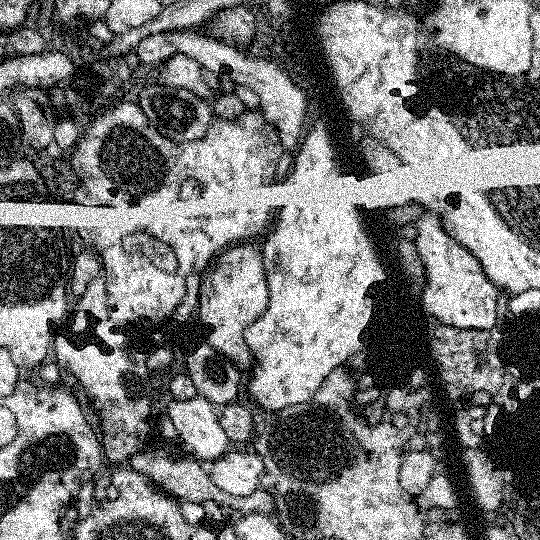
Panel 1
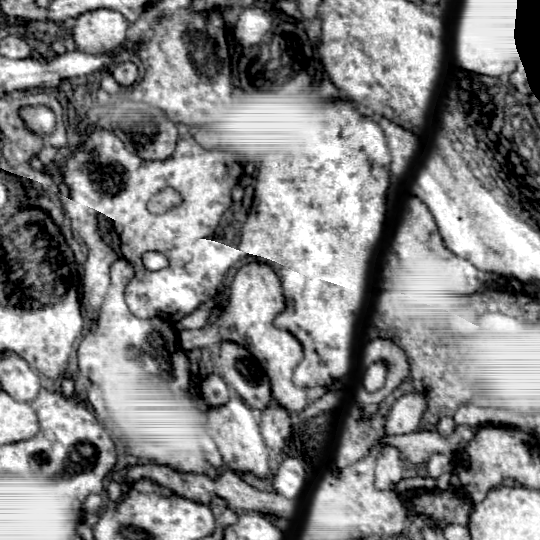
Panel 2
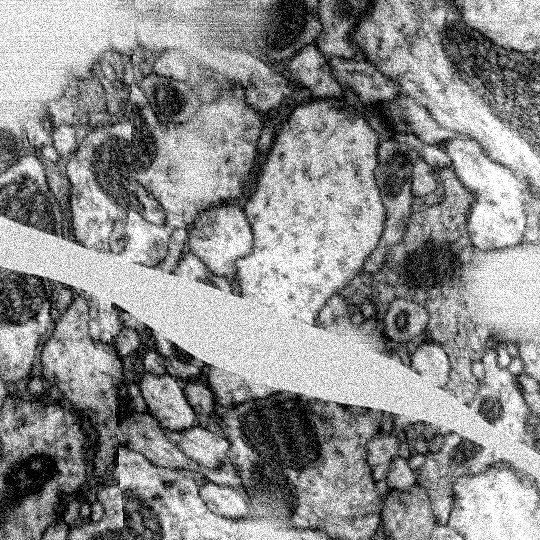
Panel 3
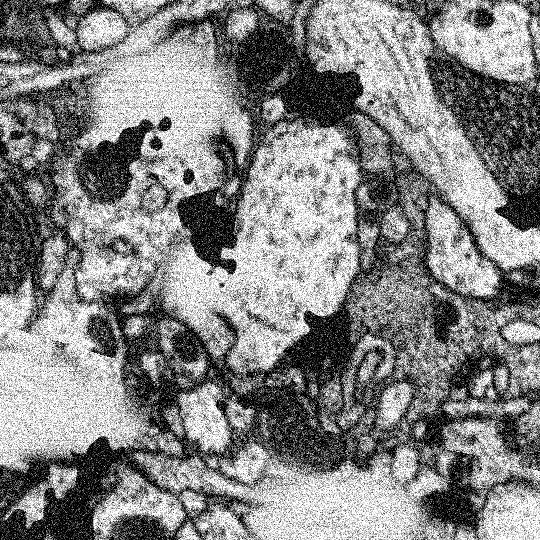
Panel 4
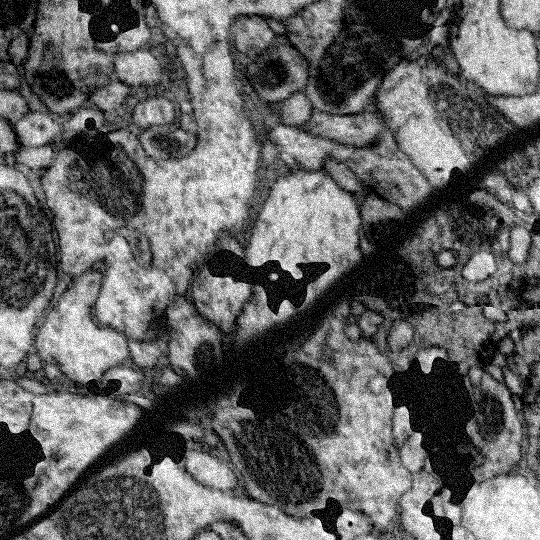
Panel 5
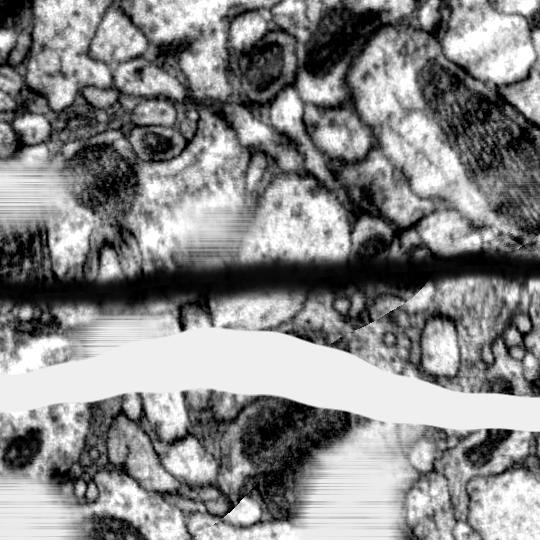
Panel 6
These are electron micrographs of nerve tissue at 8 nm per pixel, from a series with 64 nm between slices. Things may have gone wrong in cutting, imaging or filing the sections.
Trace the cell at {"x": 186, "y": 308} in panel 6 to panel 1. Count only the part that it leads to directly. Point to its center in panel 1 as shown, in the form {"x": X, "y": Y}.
{"x": 236, "y": 420}

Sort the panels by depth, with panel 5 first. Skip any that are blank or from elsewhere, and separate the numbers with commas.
5, 6, 3, 1, 4, 2

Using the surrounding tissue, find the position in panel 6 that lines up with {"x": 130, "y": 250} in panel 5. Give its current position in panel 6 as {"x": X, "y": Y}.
{"x": 117, "y": 249}

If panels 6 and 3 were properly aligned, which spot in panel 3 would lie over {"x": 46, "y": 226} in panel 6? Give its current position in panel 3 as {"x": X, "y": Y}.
{"x": 71, "y": 208}

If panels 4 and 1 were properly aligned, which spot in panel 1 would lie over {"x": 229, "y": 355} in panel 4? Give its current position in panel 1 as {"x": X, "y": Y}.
{"x": 264, "y": 383}

